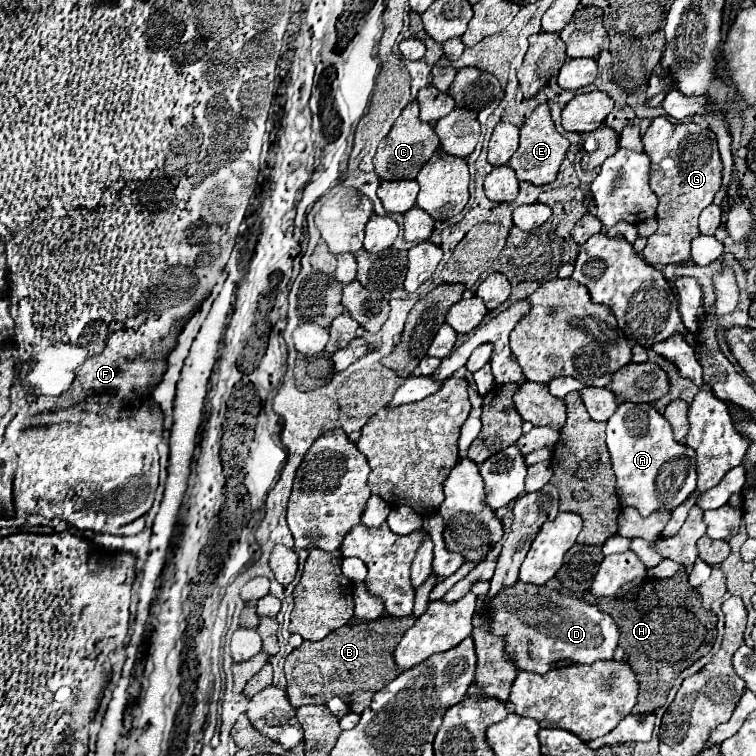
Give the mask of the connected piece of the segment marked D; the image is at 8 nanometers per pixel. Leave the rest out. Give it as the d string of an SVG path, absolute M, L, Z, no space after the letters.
M516 582L512 588L502 590L486 612L492 618L494 634L506 638L506 652L511 660L518 668L536 674L548 672L552 662L564 658L578 664L612 660L620 642L620 630L608 614L600 612L594 604L558 594L546 586Z

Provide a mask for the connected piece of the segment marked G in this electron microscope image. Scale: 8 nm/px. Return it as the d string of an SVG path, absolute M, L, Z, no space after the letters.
M666 116L652 120L642 136L644 152L650 156L650 188L658 196L658 230L648 238L642 252L648 264L680 264L690 256L690 240L700 234L698 216L712 202L722 182L722 160L716 134L694 122L674 124Z

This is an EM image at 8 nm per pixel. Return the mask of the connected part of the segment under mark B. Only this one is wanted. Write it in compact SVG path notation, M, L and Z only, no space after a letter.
M384 616L360 626L342 626L328 634L320 642L304 640L298 650L292 650L286 656L286 694L294 708L304 704L326 704L330 698L342 698L356 714L370 706L374 694L392 682L398 672L392 660L392 650L398 646L404 632L412 626L416 618L392 618Z

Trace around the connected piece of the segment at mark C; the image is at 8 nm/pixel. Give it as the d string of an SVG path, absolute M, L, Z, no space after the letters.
M410 102L398 120L394 122L388 136L378 144L376 156L374 156L374 168L376 174L382 180L412 180L420 172L420 168L430 160L434 150L438 148L438 138L434 134L434 128L428 122L422 122L418 118L418 102Z

